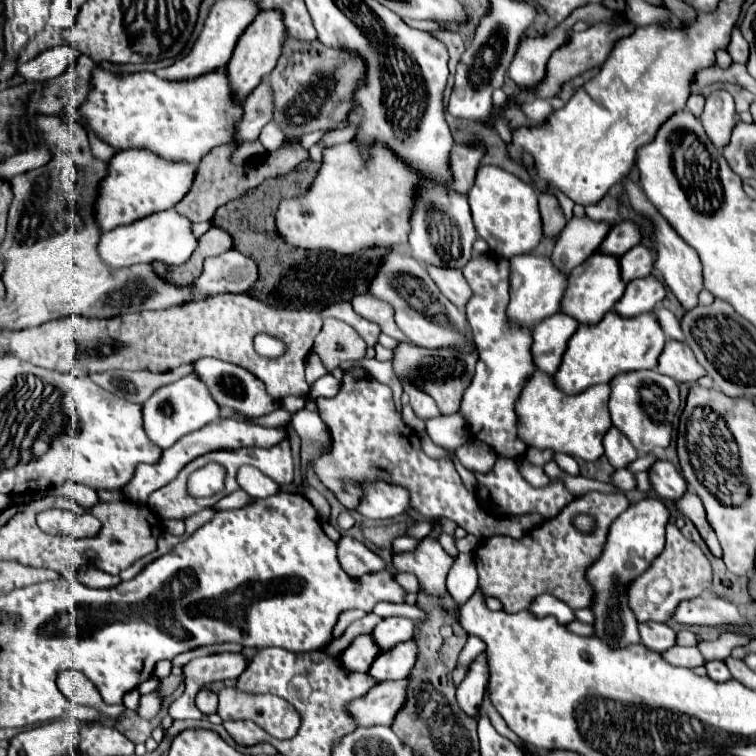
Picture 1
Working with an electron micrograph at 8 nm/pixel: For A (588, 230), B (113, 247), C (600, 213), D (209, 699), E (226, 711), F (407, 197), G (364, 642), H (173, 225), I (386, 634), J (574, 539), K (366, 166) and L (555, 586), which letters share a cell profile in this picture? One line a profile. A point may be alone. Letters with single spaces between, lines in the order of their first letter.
A
B H
C
D
E
F K
G
I
J L

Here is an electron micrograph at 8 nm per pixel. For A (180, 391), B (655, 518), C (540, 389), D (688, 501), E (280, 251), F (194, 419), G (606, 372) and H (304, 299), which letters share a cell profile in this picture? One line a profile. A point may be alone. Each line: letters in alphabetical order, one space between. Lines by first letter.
A F
B
C
D
E H
G

